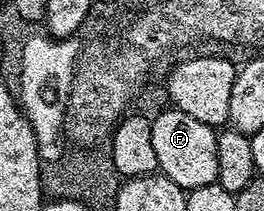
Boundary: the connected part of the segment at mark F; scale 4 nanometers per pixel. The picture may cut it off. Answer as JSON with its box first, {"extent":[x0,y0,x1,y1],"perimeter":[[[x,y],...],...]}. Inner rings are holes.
{"extent":[151,107,219,191],"perimeter":[[[166,107],[157,118],[153,117],[151,122],[151,145],[155,147],[157,168],[162,177],[171,179],[171,183],[186,191],[217,184],[219,147],[218,130],[214,126],[199,123],[199,119],[187,115],[187,111],[172,107]]]}

